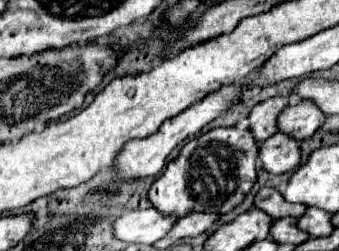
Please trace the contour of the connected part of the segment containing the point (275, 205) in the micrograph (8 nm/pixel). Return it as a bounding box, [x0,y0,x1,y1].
[255,187,307,221]

